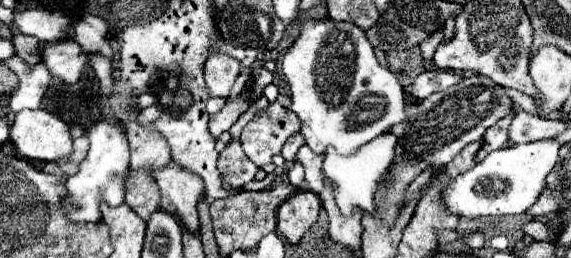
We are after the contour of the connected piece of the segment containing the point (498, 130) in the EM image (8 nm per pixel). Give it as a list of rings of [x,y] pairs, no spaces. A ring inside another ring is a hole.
[[[511,110],[511,114],[507,114],[507,118],[501,118],[495,126],[487,128],[487,134],[483,136],[483,146],[479,148],[479,154],[477,154],[477,162],[481,162],[491,150],[497,150],[497,148],[505,148],[509,144],[509,126],[515,118],[517,110]]]

